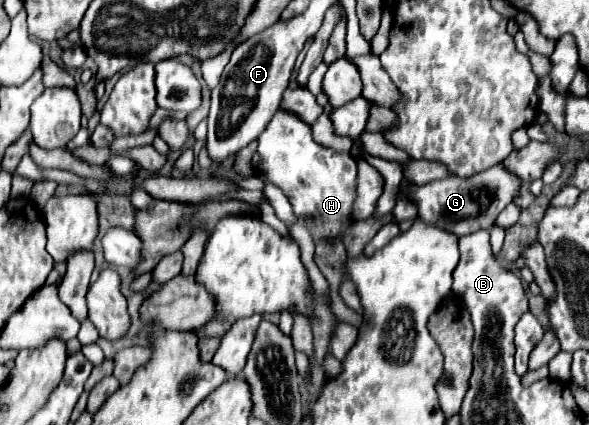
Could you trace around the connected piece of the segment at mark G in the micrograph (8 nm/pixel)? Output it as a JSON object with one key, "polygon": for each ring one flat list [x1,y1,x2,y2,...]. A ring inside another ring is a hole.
{"polygon":[[496,164,480,172,480,176,472,176,472,180,456,180,456,176,450,176,420,188,402,188,400,196,406,196,418,206,418,216,424,222,440,226,458,236,466,236,478,230,488,230,492,220,496,220,496,216,520,196,520,188,522,180,508,172,504,164]]}

